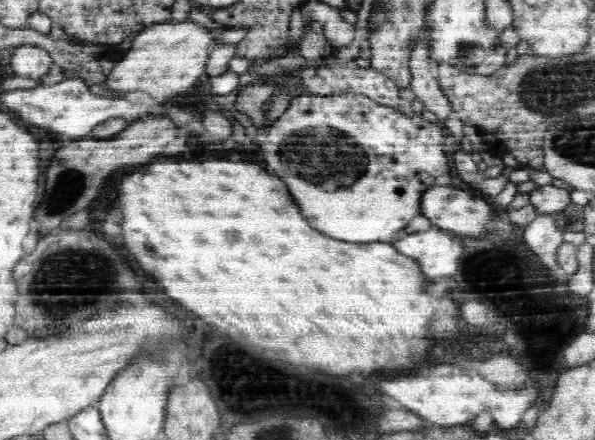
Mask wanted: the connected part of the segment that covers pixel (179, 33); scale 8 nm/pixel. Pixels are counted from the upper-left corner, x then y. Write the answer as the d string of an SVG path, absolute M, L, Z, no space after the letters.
M165 22L165 24L149 25L132 38L130 49L124 53L121 62L115 64L115 68L111 70L111 74L105 80L105 85L112 92L125 94L127 92L147 92L158 103L167 104L167 102L163 102L165 98L171 98L173 94L181 94L181 92L189 90L191 86L195 86L199 76L205 72L205 64L209 60L211 46L213 46L213 36L209 34L207 28L203 28L195 22L179 22L179 24Z

